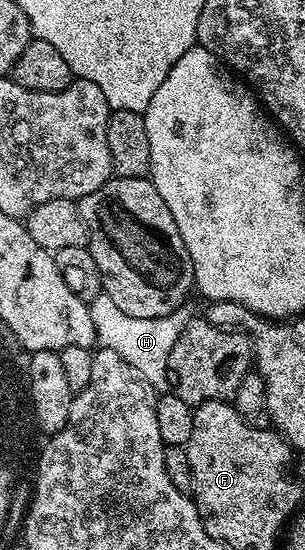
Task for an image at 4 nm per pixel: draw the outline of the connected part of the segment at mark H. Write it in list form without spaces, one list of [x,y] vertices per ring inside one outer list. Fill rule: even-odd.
[[[105,293],[99,294],[97,300],[90,302],[91,315],[93,316],[93,328],[98,345],[104,350],[117,352],[117,356],[125,356],[133,368],[144,380],[150,384],[156,392],[168,389],[167,365],[169,364],[169,352],[173,352],[173,344],[177,344],[177,336],[189,324],[193,317],[190,305],[178,306],[169,316],[157,316],[156,318],[138,318],[137,316],[125,316],[113,300]]]

